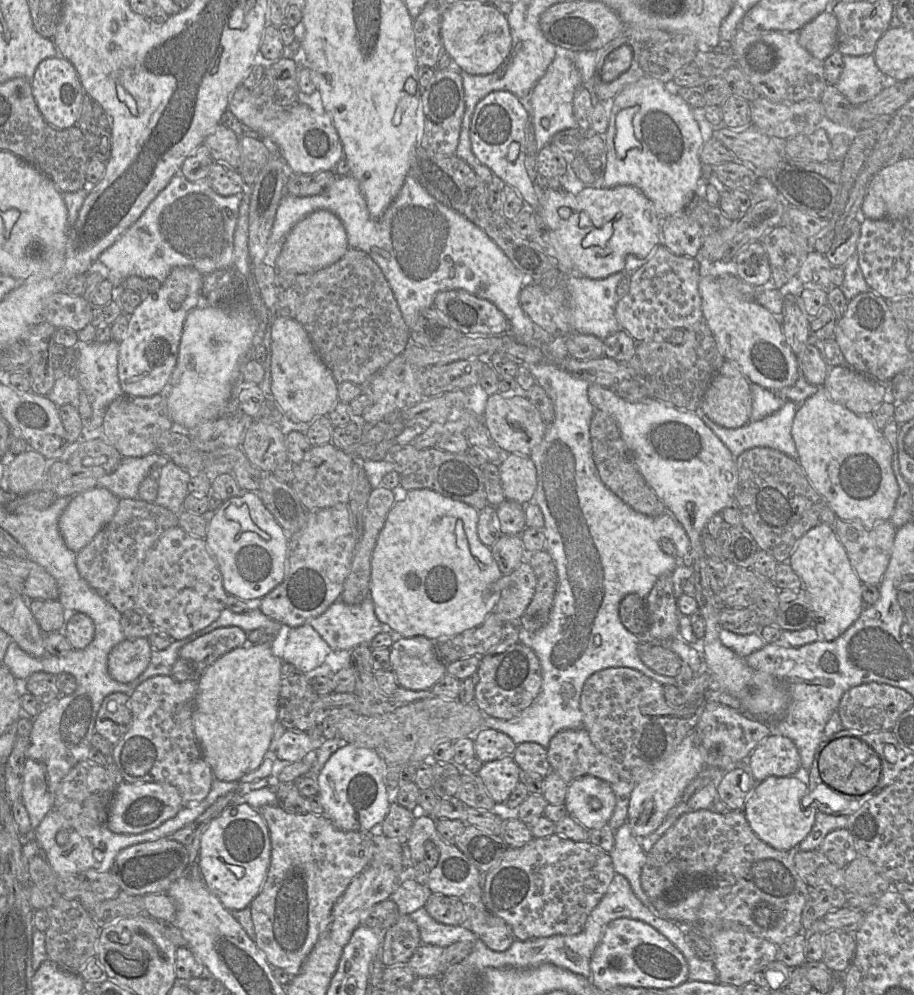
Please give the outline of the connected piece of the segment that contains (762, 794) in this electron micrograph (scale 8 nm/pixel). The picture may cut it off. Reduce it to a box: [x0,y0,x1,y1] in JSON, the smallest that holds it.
[743,775,817,852]

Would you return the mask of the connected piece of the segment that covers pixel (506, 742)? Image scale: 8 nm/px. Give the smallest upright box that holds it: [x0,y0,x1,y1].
[473,728,517,763]

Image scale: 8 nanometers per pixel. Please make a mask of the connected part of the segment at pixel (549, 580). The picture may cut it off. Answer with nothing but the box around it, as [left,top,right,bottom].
[519,550,558,634]

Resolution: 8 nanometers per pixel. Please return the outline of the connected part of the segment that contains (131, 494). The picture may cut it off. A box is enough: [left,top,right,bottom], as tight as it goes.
[98,452,169,500]

